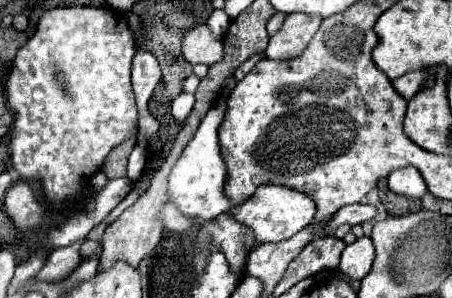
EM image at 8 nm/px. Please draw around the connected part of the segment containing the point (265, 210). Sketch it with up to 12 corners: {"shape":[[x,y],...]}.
{"shape":[[281,185],[259,187],[229,209],[259,243],[311,225],[313,199]]}

